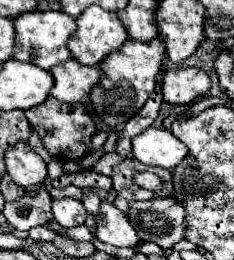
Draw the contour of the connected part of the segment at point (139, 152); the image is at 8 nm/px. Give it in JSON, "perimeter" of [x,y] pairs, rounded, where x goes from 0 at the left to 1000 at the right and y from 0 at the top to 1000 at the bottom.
{"perimeter":[[[662,485],[620,492],[560,538],[560,554],[568,608],[628,638],[739,646],[808,592],[799,562],[774,538],[756,538],[722,500]]]}

